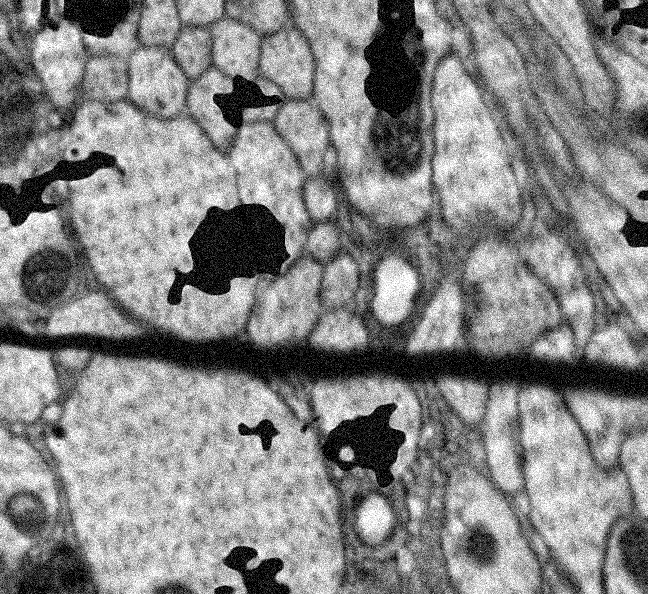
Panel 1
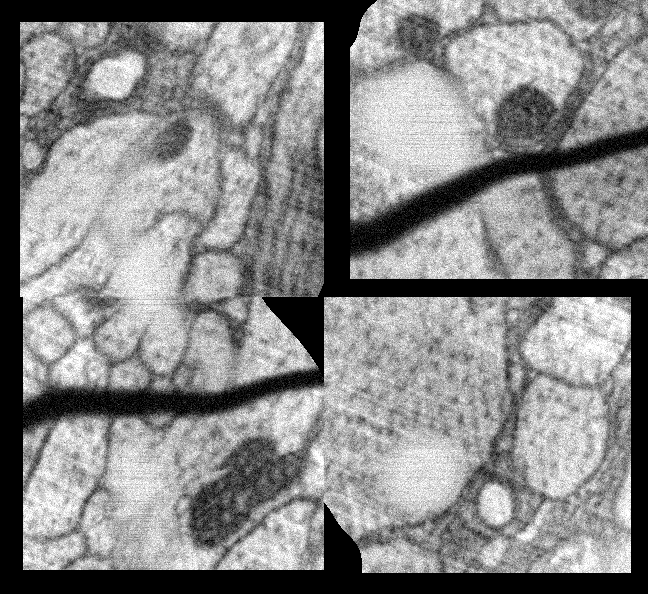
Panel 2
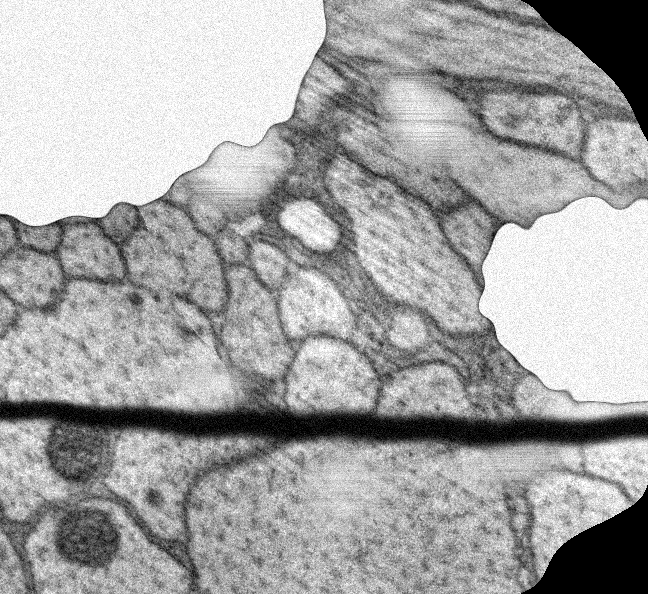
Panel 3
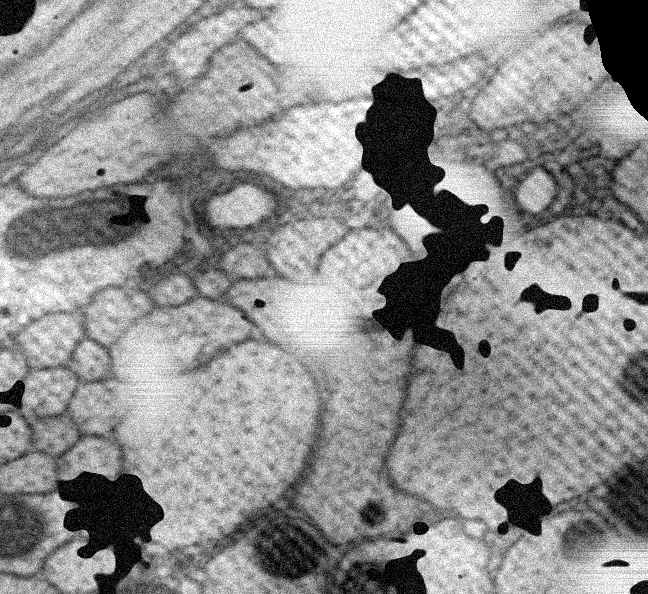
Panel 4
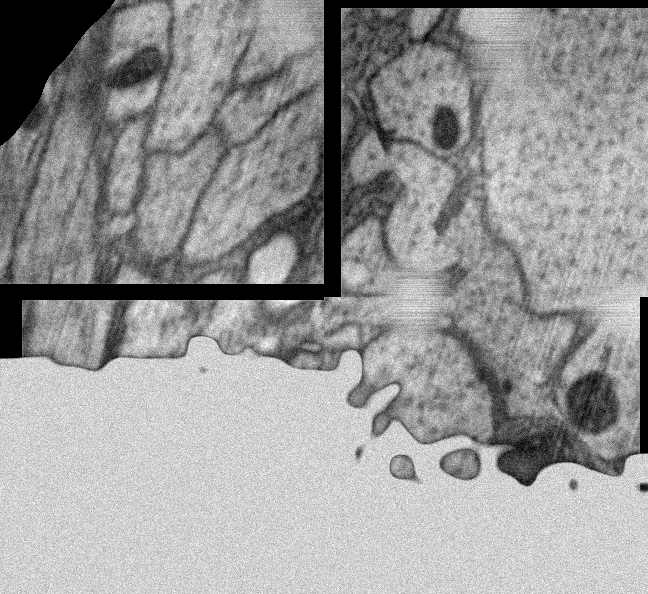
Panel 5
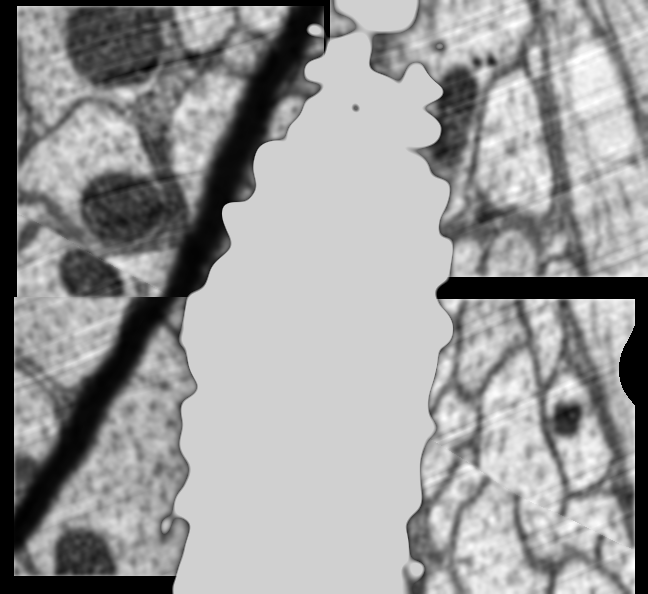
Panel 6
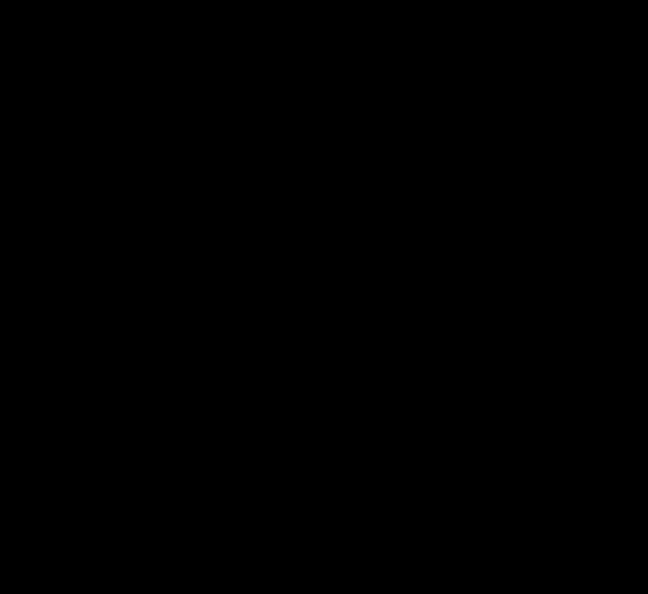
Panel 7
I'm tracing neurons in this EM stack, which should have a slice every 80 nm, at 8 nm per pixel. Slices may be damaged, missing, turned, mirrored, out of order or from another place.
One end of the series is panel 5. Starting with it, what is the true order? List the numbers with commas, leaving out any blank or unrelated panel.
5, 6, 3, 4, 1, 2

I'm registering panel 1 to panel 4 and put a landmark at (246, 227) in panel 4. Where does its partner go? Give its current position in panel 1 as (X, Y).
(373, 279)

